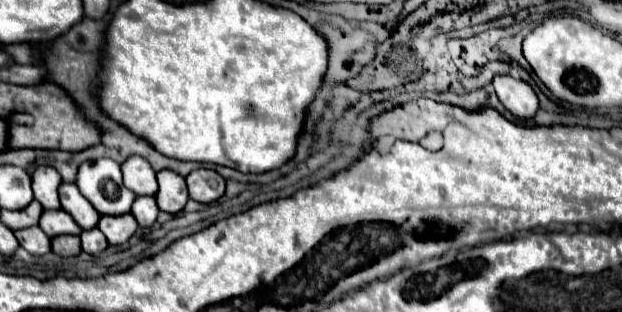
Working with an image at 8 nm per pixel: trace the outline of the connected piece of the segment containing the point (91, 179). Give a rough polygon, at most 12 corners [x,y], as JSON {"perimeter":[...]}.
{"perimeter":[[113,159],[85,161],[77,187],[101,215],[129,213]]}

